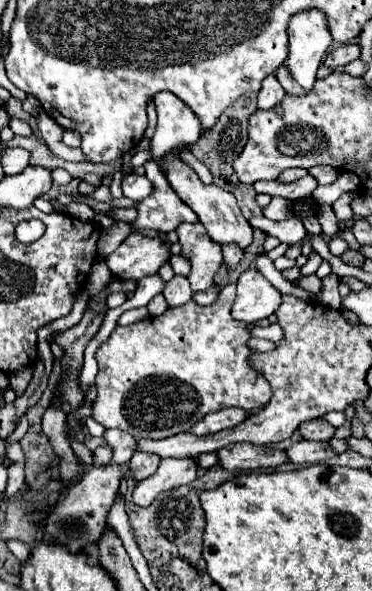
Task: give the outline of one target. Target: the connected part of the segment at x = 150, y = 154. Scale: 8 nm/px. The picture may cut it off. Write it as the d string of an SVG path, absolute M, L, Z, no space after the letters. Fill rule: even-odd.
M160 92L154 98L158 112L158 128L150 140L150 148L134 154L132 166L142 166L150 158L162 158L178 146L190 146L200 138L200 122L196 114L182 104L172 92Z

